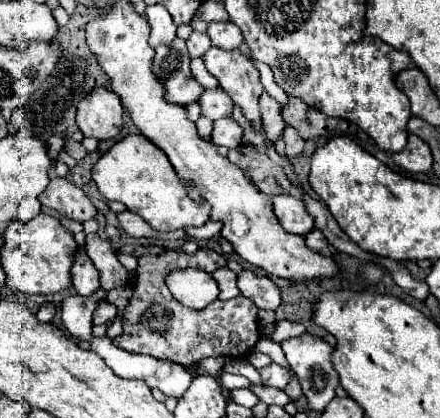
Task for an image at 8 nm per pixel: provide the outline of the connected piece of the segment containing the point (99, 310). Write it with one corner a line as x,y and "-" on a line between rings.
102,301
102,303
98,303
98,307
94,311
94,323
108,323
116,317
116,313
118,313
116,305
112,305
108,301

